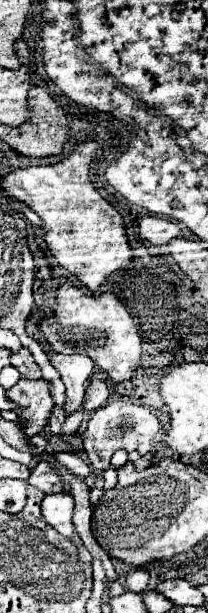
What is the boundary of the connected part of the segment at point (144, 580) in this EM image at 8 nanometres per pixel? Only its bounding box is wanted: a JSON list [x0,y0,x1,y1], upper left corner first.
[126,568,150,592]

